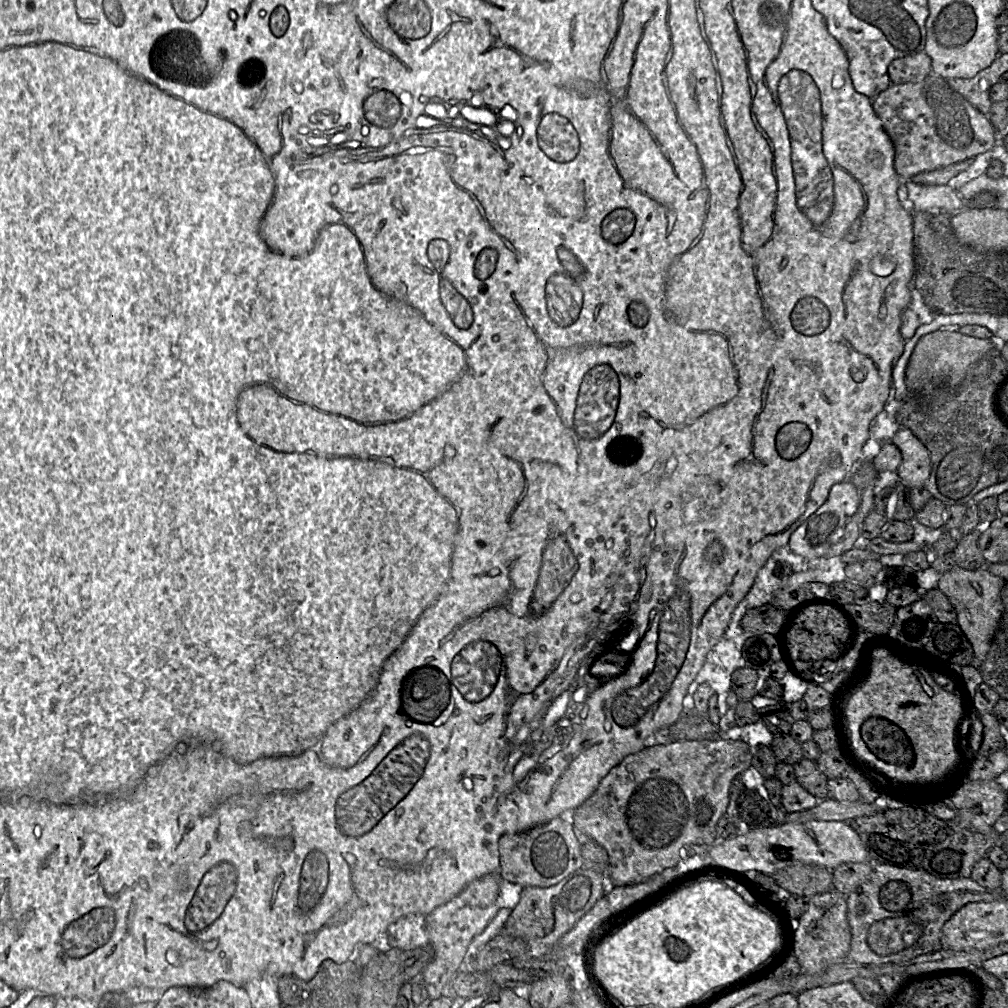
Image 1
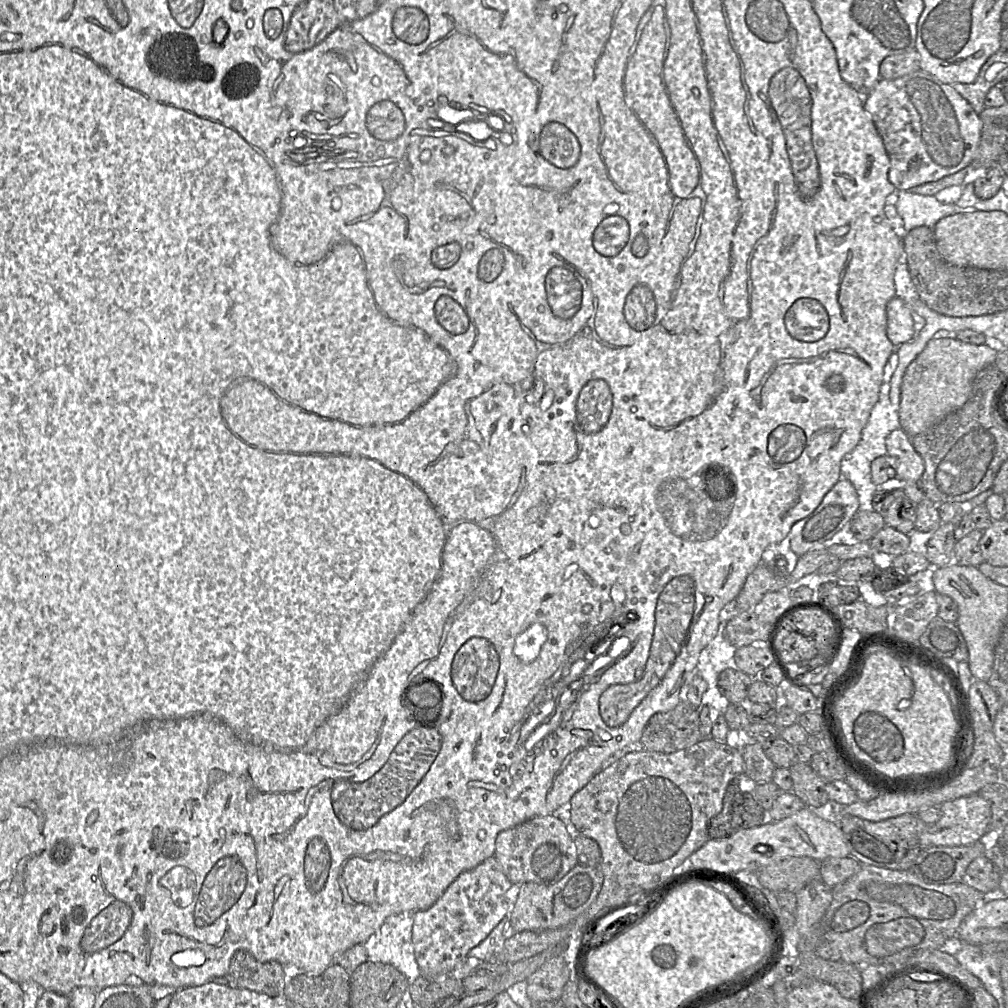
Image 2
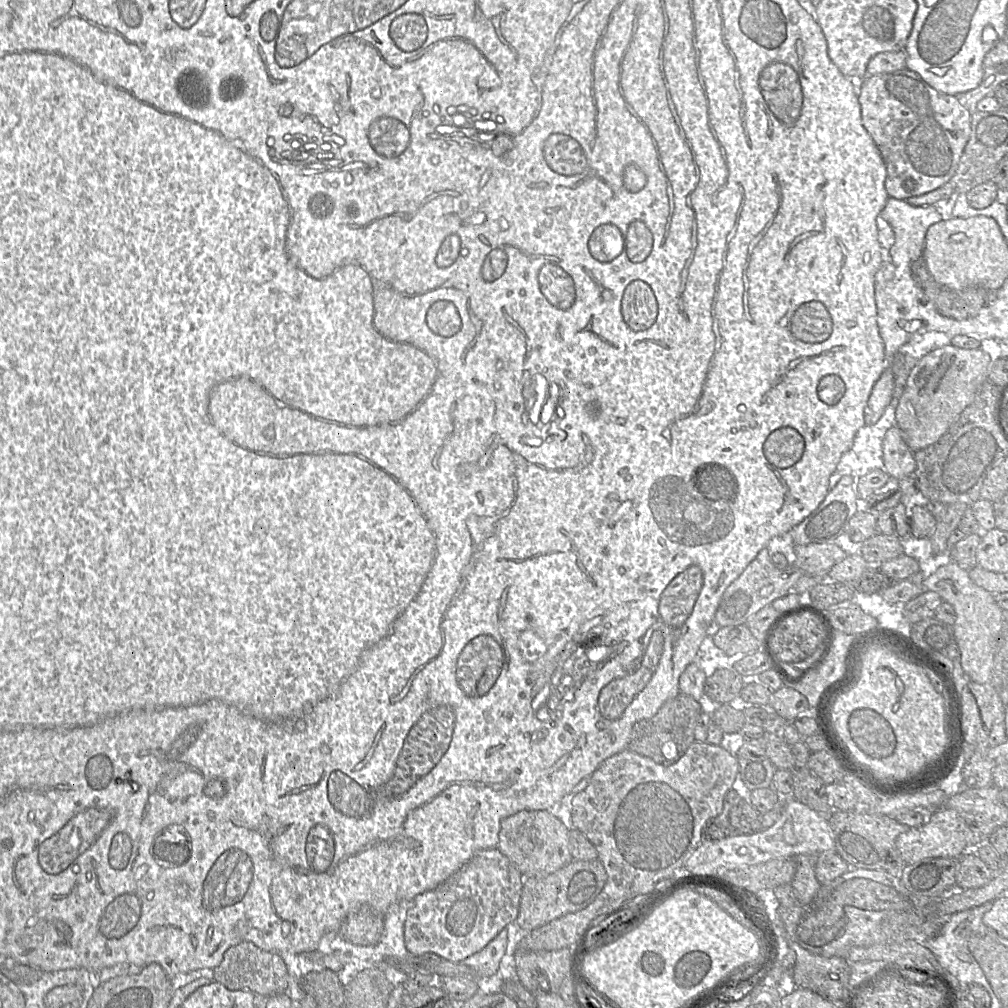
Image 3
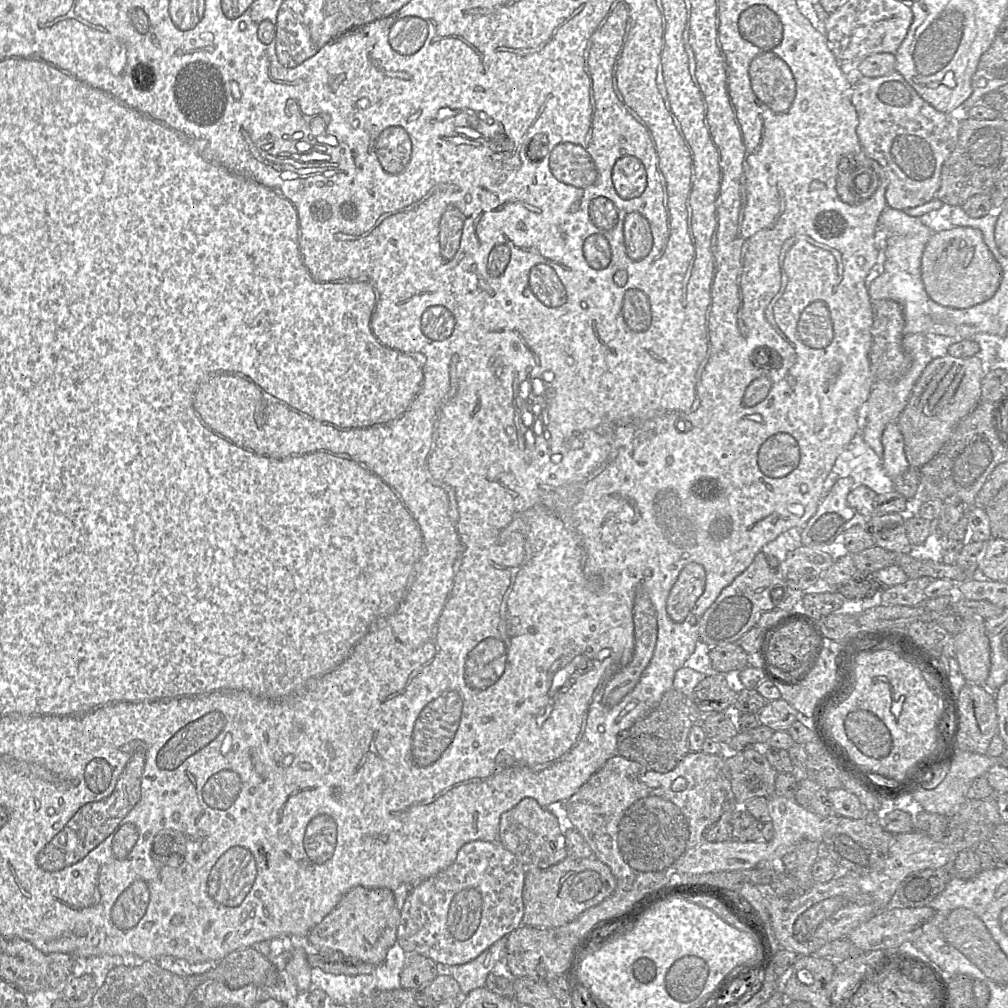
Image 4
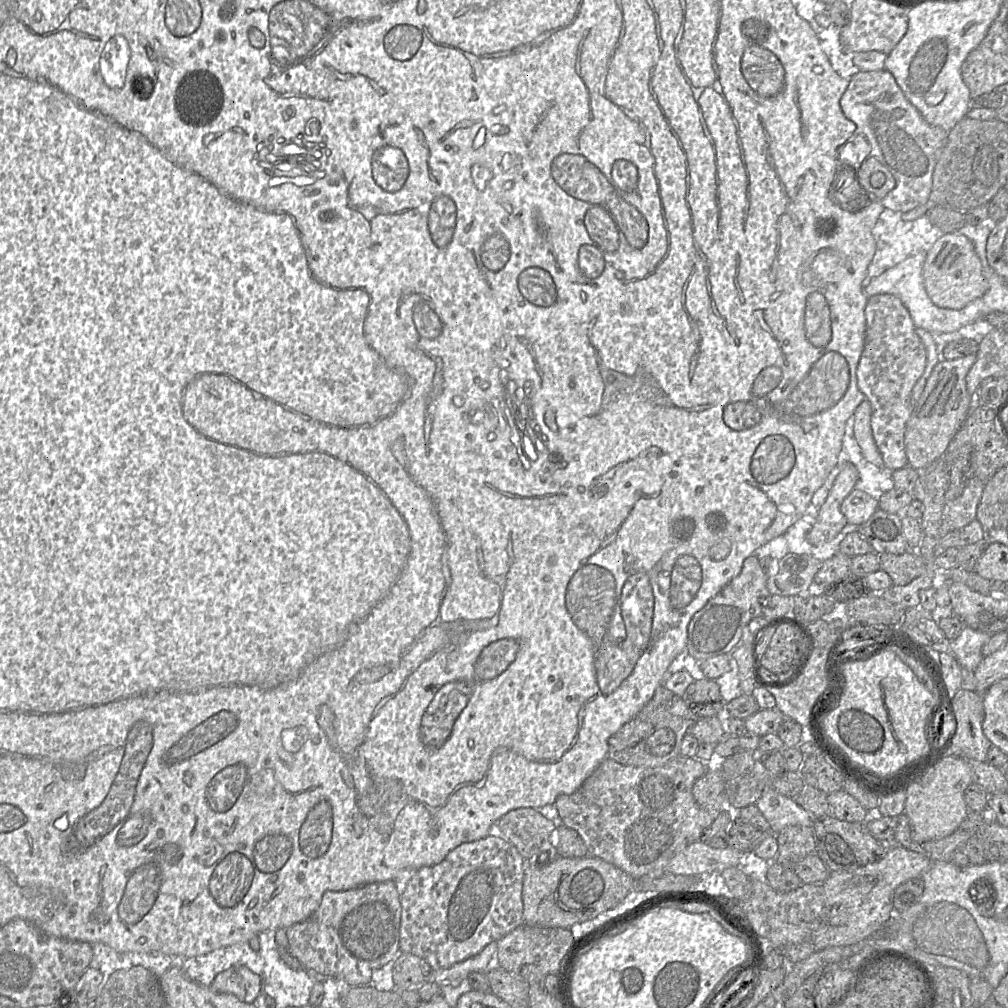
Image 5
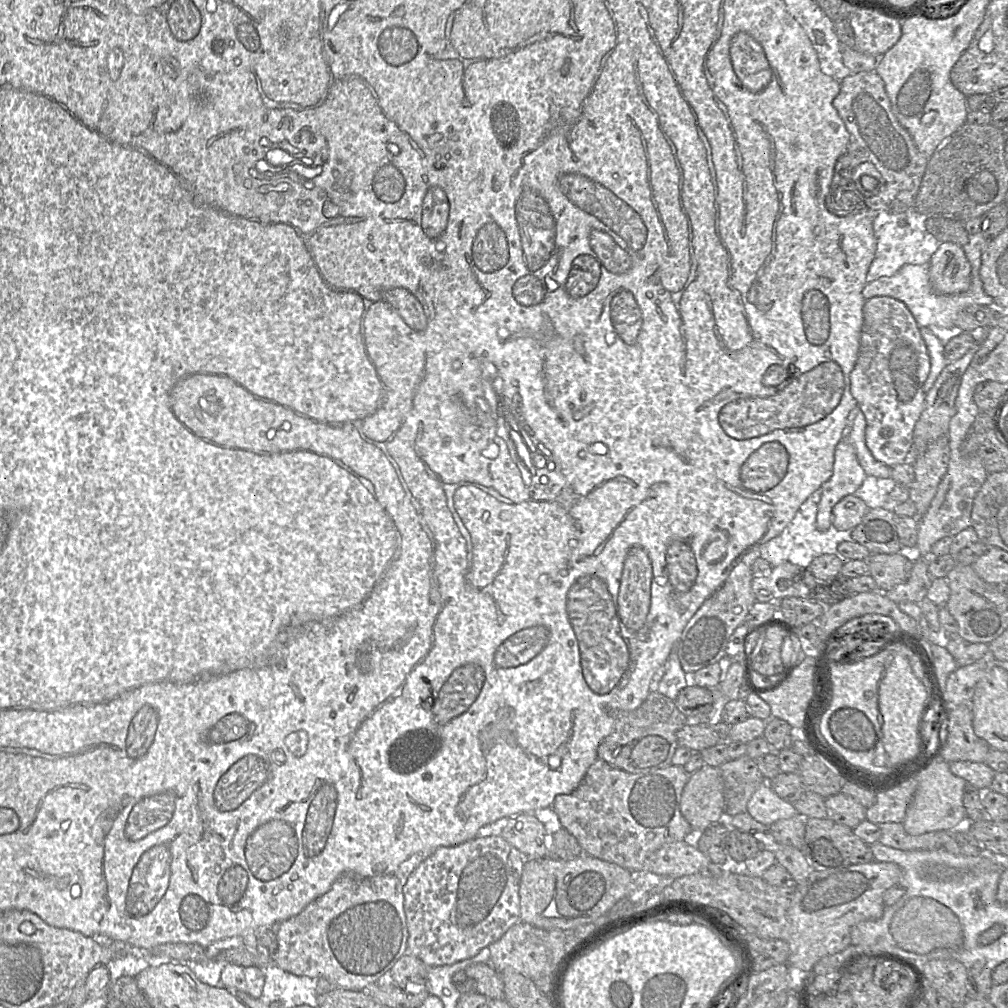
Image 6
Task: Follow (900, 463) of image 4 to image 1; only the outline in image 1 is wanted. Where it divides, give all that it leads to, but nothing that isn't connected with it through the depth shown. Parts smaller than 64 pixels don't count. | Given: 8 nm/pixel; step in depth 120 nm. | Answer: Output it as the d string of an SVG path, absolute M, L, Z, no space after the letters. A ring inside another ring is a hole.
M900 428L892 438L902 455L897 469L899 481L909 488L925 486L931 473L931 458L924 444L907 428Z

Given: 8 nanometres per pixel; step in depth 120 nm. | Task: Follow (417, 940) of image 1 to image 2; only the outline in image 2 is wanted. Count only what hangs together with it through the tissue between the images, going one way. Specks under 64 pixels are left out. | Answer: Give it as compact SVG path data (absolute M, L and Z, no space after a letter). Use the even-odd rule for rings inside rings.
M401 912L391 915L363 944L367 960L395 967L410 983L422 976L412 944L415 913Z

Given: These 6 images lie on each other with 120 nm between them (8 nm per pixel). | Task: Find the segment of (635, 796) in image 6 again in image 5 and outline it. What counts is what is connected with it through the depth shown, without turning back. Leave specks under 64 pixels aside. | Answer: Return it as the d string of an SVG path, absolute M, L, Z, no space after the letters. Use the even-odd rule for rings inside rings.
M679 755L663 766L636 767L604 759L573 794L559 795L554 805L562 820L561 826L574 829L583 839L588 855L601 858L633 878L660 877L670 860L685 847L699 841L721 810L702 809L695 801L692 788L709 765L696 757Z

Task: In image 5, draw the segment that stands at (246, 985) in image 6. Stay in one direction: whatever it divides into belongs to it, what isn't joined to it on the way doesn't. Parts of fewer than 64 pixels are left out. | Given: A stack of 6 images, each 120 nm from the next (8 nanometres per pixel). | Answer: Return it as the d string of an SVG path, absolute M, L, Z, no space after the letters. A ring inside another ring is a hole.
M235 965L220 972L210 985L218 993L228 993L246 1003L258 1003L262 979L245 965Z

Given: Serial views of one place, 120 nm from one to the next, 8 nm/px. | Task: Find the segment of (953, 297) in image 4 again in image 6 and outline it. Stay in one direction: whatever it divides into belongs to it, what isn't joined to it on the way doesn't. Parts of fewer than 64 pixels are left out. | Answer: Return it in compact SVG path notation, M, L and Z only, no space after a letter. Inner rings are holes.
M943 242L928 262L932 288L939 294L958 294L971 285L971 265L963 247Z

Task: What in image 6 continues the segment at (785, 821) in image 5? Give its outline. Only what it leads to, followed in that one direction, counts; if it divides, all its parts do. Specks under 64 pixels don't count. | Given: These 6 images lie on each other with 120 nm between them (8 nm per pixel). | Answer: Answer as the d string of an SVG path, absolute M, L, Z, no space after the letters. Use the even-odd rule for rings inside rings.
M763 782L753 793L748 801L746 812L766 826L798 815L794 805L781 799L768 782Z

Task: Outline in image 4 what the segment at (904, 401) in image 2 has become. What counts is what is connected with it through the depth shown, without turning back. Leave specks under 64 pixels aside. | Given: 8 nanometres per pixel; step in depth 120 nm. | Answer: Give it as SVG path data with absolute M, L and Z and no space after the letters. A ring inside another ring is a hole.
M946 355L933 359L925 368L897 420L904 437L904 450L910 467L919 469L928 463L947 443L958 424L976 408L981 401L981 385L986 372L978 355L969 358Z

